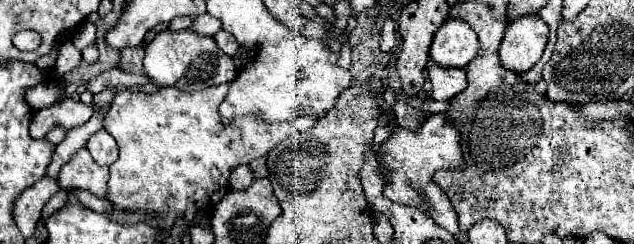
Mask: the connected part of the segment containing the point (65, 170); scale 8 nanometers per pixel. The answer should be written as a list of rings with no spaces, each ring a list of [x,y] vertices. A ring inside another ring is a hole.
[[[79,149],[63,167],[57,177],[57,185],[63,191],[85,189],[97,197],[105,197],[105,183],[109,179],[109,169],[93,163],[87,149]]]

